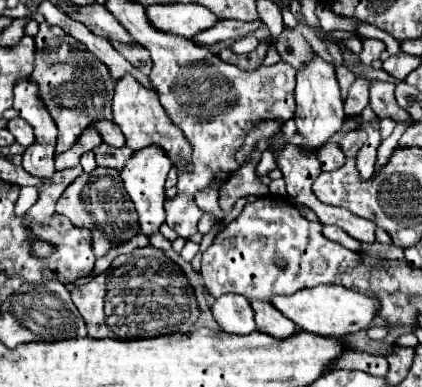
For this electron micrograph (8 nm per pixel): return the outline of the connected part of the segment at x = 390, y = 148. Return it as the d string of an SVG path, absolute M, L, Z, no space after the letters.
M396 124L394 132L390 134L390 138L386 138L386 140L380 144L380 148L378 148L378 158L376 158L376 166L374 166L376 172L378 172L378 168L382 168L382 164L386 164L386 160L390 160L390 156L392 156L392 152L394 152L394 146L398 144L400 136L404 134L404 130L406 130L404 124Z

